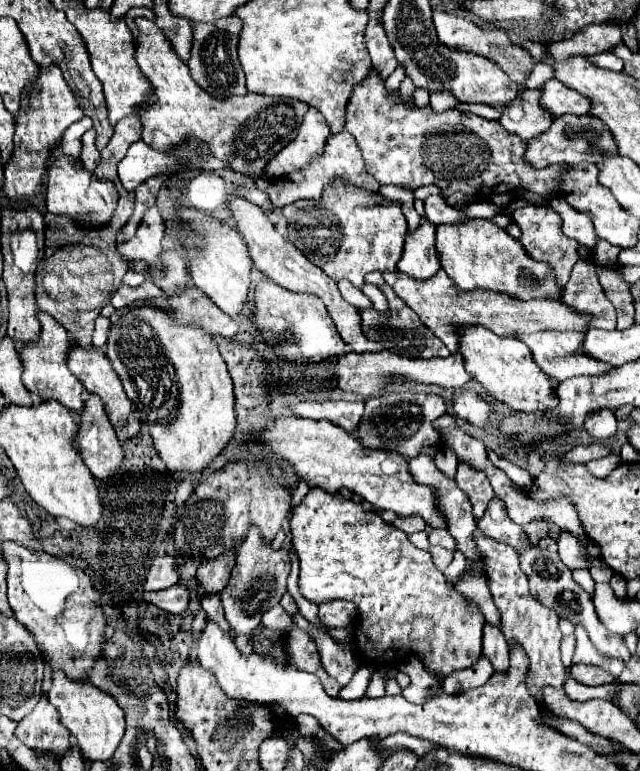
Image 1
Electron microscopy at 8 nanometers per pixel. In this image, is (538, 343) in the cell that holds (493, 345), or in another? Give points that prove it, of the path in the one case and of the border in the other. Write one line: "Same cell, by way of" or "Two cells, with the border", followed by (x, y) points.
Two cells, with the border (517, 337), (529, 347), (539, 368), (554, 379), (557, 384)

